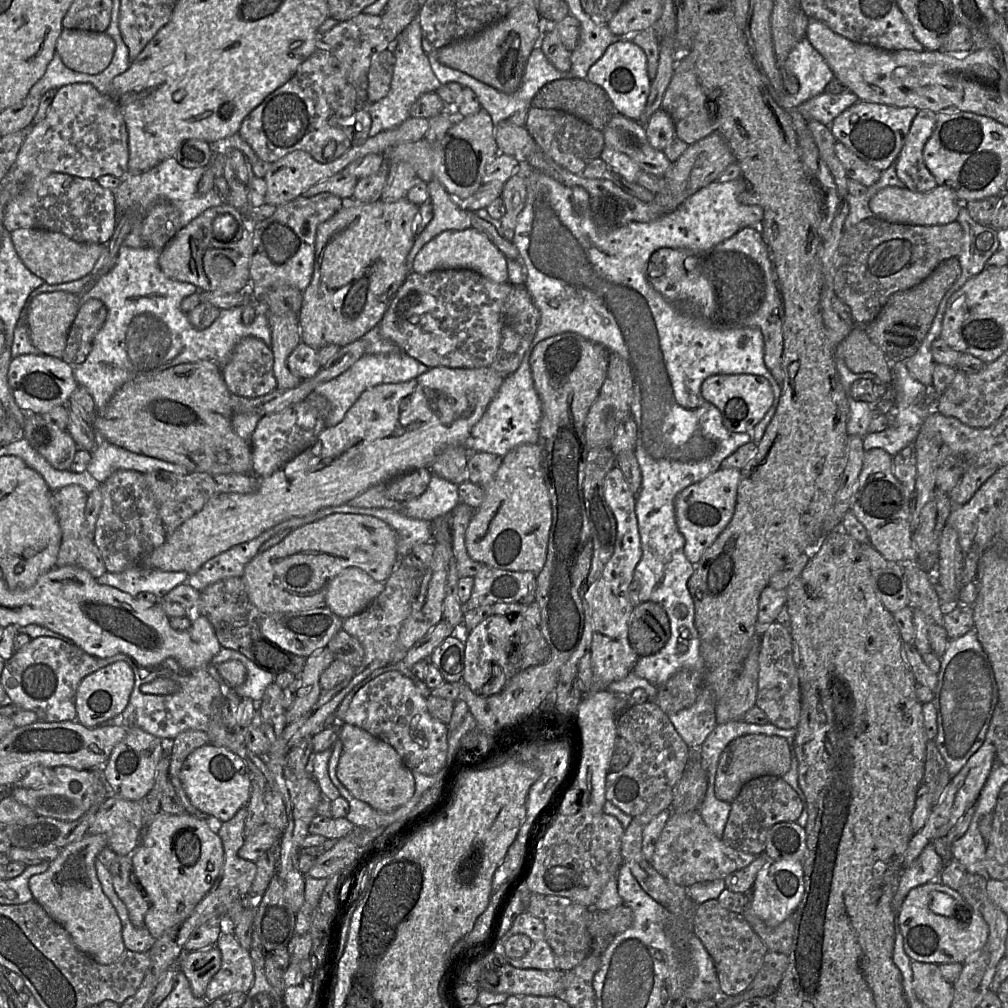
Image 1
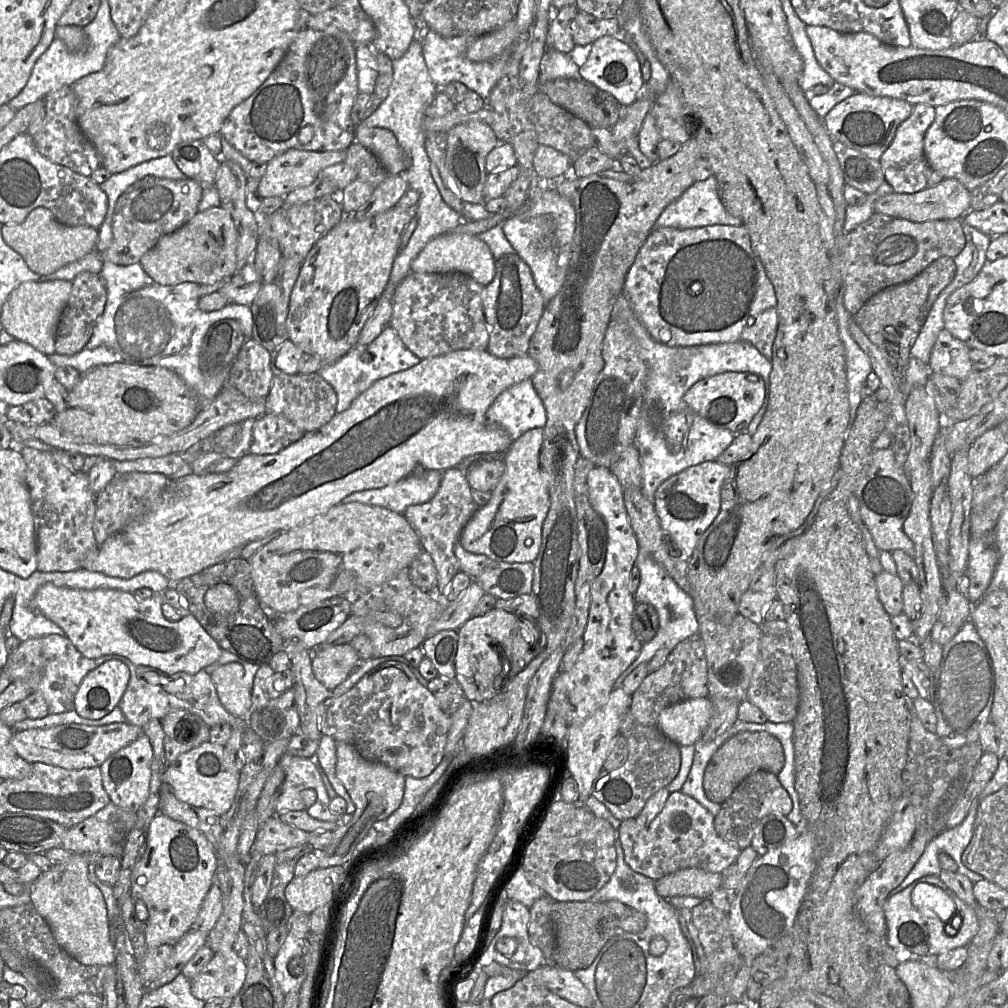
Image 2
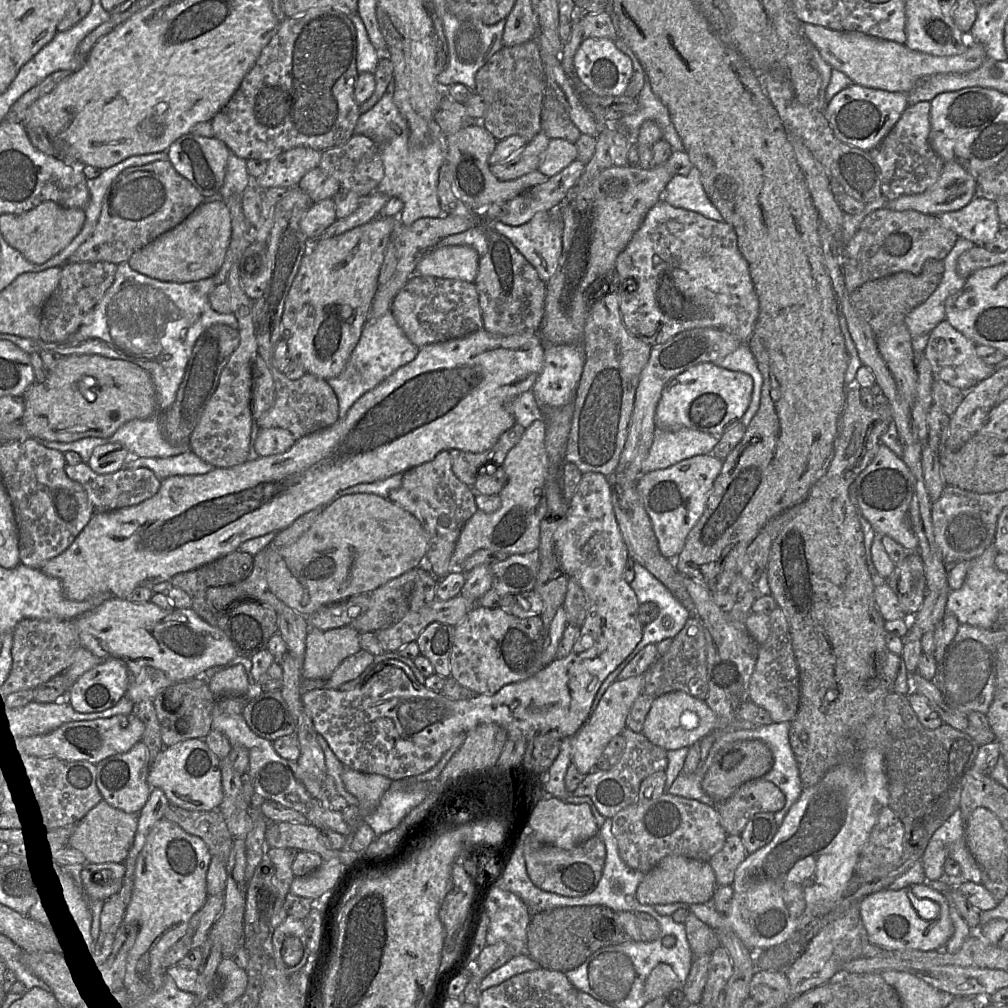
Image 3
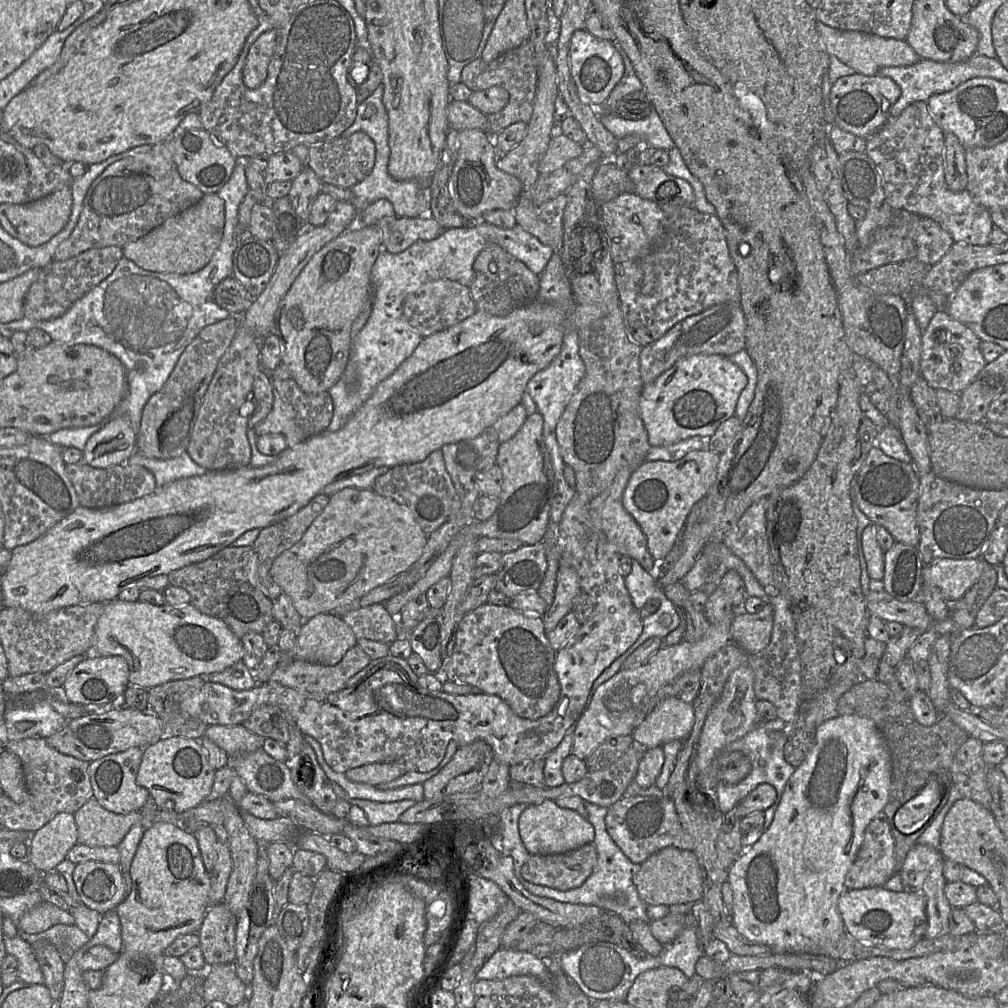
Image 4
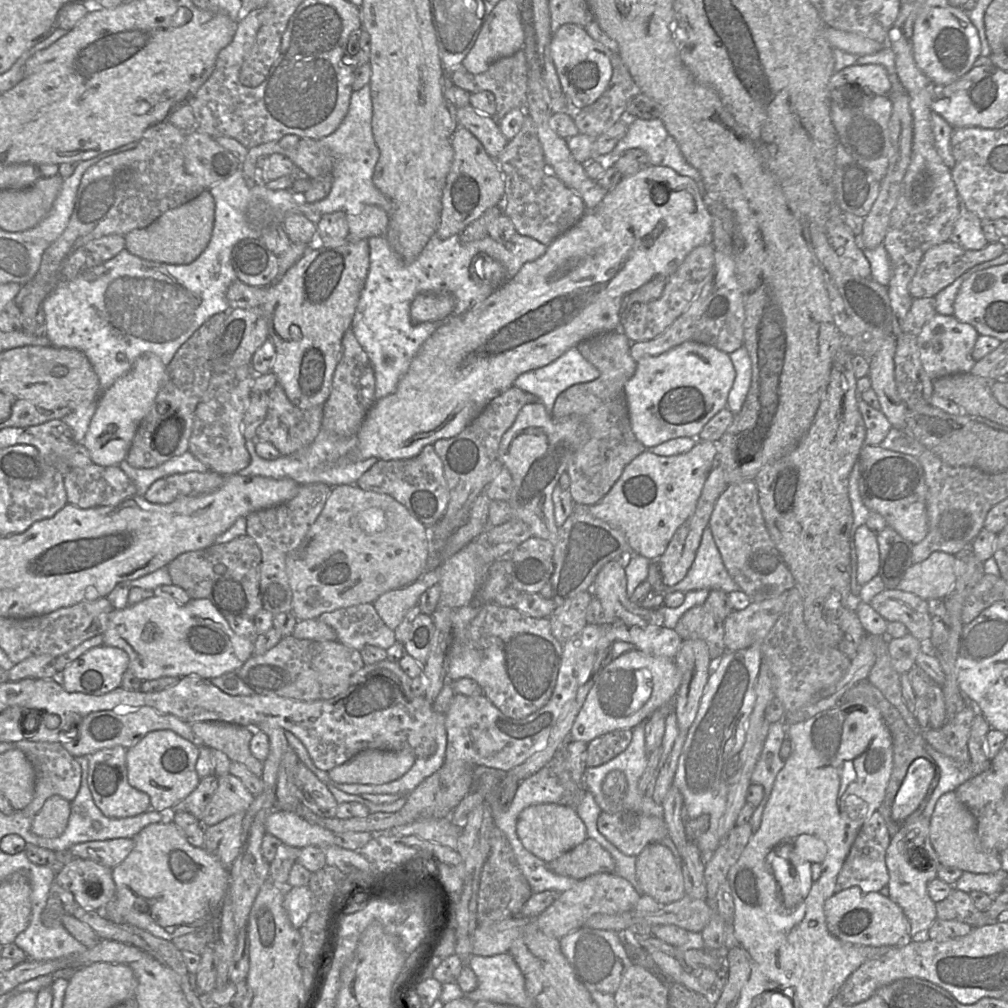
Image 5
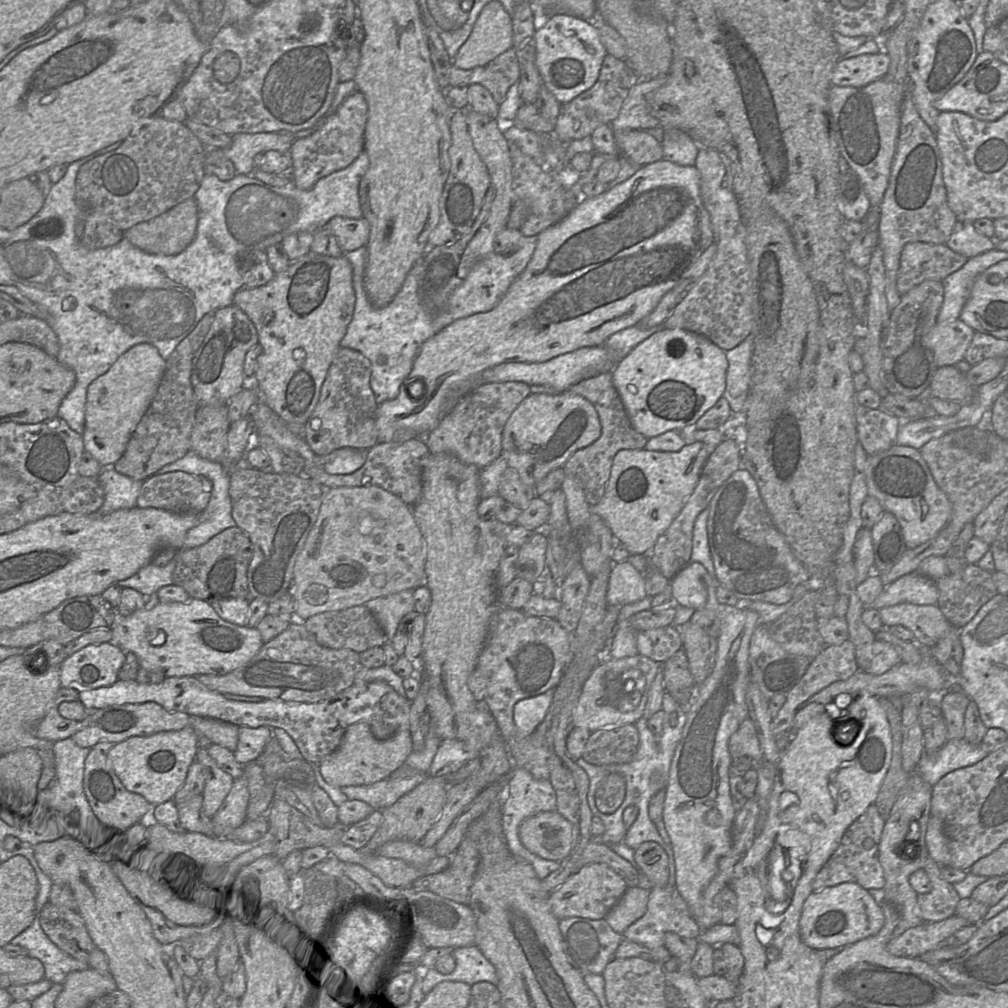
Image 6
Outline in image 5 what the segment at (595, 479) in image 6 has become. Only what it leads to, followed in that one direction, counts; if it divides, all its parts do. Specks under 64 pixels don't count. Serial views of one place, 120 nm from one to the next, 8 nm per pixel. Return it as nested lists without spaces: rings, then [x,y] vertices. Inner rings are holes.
[[[621,329],[582,340],[577,345],[578,350],[600,374],[592,381],[570,386],[555,400],[552,416],[556,419],[576,418],[587,432],[586,441],[572,454],[566,468],[570,476],[569,491],[575,503],[598,503],[619,479],[624,468],[646,451],[632,430],[625,394],[625,384],[637,367],[637,362],[630,355],[631,343]]]

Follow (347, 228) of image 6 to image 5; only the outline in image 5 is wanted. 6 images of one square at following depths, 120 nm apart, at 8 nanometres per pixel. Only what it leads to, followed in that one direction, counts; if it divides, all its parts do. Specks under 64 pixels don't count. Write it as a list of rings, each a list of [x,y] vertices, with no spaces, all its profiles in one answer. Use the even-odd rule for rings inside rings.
[[[367,205],[359,214],[347,215],[349,238],[354,240],[386,236],[389,214],[376,205]]]

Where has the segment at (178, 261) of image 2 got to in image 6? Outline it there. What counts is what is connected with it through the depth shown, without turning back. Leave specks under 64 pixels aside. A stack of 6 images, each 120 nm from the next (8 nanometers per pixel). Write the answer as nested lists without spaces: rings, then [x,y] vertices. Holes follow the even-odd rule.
[[[193,197],[152,220],[139,223],[124,231],[124,238],[138,249],[149,254],[176,255],[185,250],[194,240],[197,226],[198,205]]]

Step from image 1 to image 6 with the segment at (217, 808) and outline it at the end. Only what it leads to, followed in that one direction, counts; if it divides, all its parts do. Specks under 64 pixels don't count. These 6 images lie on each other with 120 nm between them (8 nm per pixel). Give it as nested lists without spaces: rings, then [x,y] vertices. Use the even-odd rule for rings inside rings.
[[[191,725],[179,730],[136,736],[114,744],[108,753],[111,766],[123,784],[153,806],[173,800],[183,786],[189,767],[198,751],[198,735]]]

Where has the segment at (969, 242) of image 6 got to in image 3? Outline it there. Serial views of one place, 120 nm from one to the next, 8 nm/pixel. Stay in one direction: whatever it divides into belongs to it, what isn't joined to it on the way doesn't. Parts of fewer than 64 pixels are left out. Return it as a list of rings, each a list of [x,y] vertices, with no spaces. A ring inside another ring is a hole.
[[[928,101],[908,106],[881,143],[869,151],[880,169],[881,195],[888,201],[927,191],[936,184],[942,173],[944,161],[930,143],[930,110]],[[977,194],[960,210],[937,215],[943,225],[959,238],[982,245],[993,241],[1001,224],[997,215],[995,199]]]

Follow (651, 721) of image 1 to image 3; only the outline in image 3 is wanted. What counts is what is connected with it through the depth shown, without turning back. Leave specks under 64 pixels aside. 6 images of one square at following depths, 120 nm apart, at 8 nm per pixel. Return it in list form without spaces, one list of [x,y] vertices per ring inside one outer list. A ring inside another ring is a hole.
[[[628,727],[621,734],[625,739],[625,748],[618,763],[609,770],[593,770],[584,776],[574,791],[569,792],[571,796],[589,797],[607,819],[612,819],[624,808],[637,803],[642,781],[656,772],[666,771],[668,765],[667,751],[650,742],[644,734]]]

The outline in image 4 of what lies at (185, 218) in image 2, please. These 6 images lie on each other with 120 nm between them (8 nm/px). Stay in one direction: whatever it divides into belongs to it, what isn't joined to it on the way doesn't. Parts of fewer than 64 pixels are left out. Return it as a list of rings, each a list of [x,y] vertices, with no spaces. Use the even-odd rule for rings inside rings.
[[[163,141],[157,144],[150,145],[150,149],[144,153],[138,153],[136,155],[123,158],[121,160],[118,160],[112,164],[110,164],[90,185],[90,187],[87,190],[87,193],[85,195],[84,201],[83,201],[83,207],[79,216],[79,219],[77,221],[77,224],[75,225],[71,235],[60,243],[60,245],[57,247],[53,254],[53,261],[66,261],[68,259],[71,259],[73,257],[76,257],[80,255],[81,253],[95,248],[104,248],[108,246],[118,246],[123,248],[126,244],[130,242],[134,242],[145,235],[147,235],[149,232],[160,226],[162,223],[164,223],[167,219],[174,217],[183,211],[187,210],[194,204],[196,204],[202,197],[204,196],[204,193],[197,188],[195,185],[191,184],[190,182],[187,182],[184,180],[178,171],[177,165],[173,158],[172,153],[172,141]]]

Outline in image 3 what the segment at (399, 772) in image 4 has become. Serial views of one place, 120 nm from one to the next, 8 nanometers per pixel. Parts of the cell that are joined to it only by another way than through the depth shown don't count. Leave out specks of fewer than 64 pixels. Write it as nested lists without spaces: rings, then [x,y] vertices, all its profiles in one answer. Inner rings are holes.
[[[347,767],[343,768],[342,781],[347,791],[357,798],[357,807],[363,819],[376,811],[393,782],[379,774],[362,773]]]

